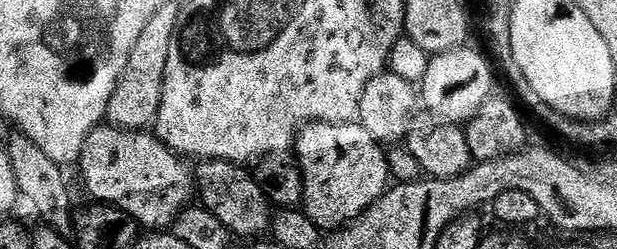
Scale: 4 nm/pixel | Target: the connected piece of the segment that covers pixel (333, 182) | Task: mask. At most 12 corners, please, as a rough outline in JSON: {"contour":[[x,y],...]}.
{"contour":[[358,122],[295,137],[301,208],[320,230],[388,191],[387,156]]}

